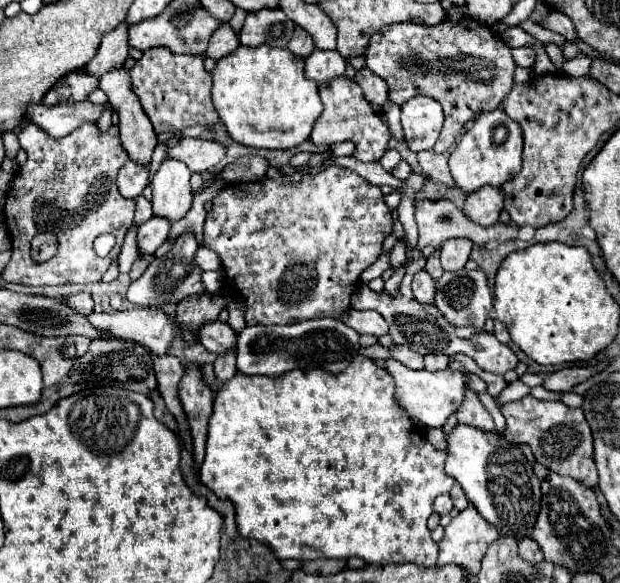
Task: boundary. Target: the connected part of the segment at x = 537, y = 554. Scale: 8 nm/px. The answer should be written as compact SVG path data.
M522 538L518 542L518 548L520 548L520 556L526 560L526 562L542 562L544 556L542 556L542 548L538 544L534 544L532 538Z

